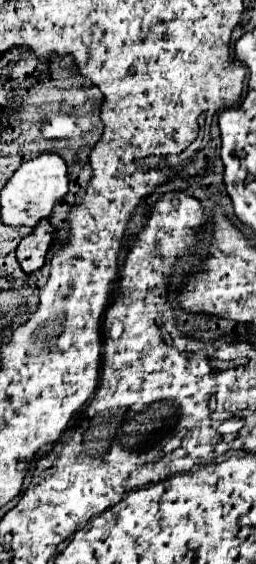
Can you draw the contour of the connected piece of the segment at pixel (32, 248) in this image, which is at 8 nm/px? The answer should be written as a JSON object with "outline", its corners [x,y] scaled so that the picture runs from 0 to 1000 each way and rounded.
{"outline":[[[160,392],[160,399],[145,399],[145,406],[129,406],[129,413],[105,417],[74,431],[66,459],[98,484],[121,484],[121,480],[145,480],[168,473],[176,452],[199,438],[207,424],[215,424],[215,406],[207,406],[199,392]]]}

